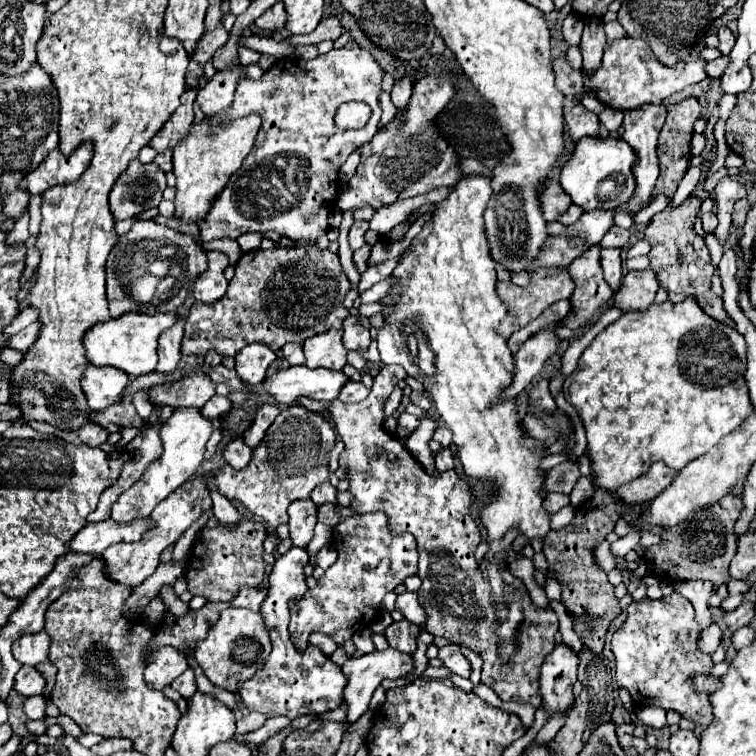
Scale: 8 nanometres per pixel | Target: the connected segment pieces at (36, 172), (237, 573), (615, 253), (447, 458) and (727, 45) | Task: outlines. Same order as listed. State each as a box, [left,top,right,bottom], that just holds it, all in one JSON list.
[[19,143,91,195],[185,517,267,601],[601,249,623,291],[435,447,455,471],[719,27,735,55]]

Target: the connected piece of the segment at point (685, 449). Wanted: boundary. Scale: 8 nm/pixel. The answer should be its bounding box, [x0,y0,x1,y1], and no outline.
[563,295,755,491]

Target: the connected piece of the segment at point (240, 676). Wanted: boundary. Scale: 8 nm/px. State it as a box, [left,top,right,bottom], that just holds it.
[195,607,271,693]

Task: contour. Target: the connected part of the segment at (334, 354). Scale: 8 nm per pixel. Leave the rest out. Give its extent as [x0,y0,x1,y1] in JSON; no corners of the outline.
[303,331,347,371]

